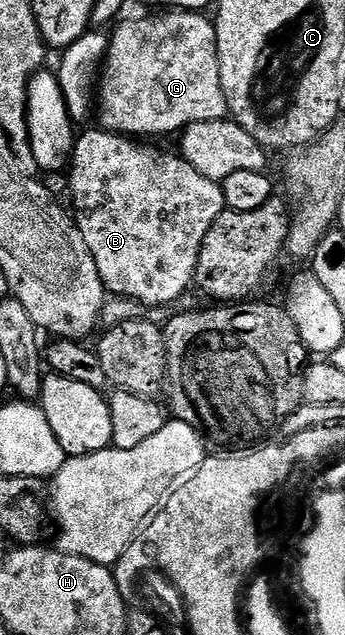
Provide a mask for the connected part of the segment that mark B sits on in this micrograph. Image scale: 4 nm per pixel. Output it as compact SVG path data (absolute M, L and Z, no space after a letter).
M101 127L90 129L86 134L79 136L74 142L74 152L68 162L68 176L70 178L69 196L74 197L74 209L72 216L74 224L78 226L80 235L84 235L84 243L88 243L88 251L92 251L92 259L96 259L96 271L100 271L100 279L104 283L107 294L116 297L129 297L131 301L137 301L139 306L146 305L170 305L173 301L178 301L186 293L189 285L195 284L194 272L198 266L198 256L200 247L204 243L204 235L216 223L216 219L226 209L224 191L219 182L208 179L208 175L200 175L192 163L188 163L181 157L166 153L163 157L157 157L152 150L141 140L130 135L121 133L111 133Z

